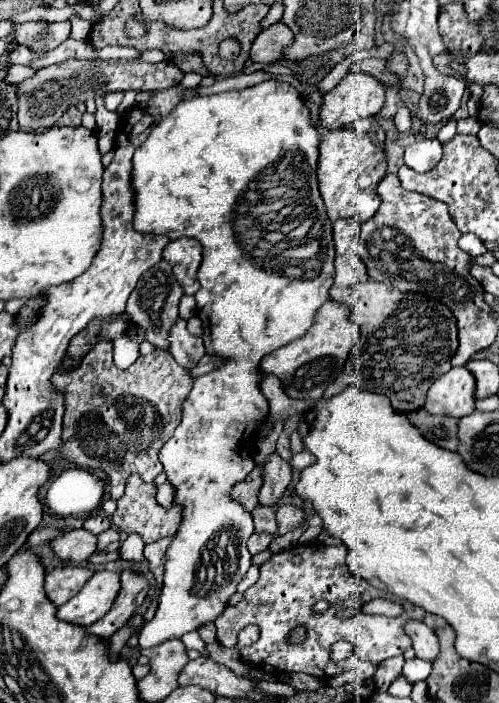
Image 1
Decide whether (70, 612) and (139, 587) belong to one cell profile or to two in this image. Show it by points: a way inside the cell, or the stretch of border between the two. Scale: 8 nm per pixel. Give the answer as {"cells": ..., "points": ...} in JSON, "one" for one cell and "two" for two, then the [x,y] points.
{"cells":"two","points":[[86,629],[91,624],[97,622],[97,620],[103,618],[111,609],[117,594],[119,594],[120,575]]}

